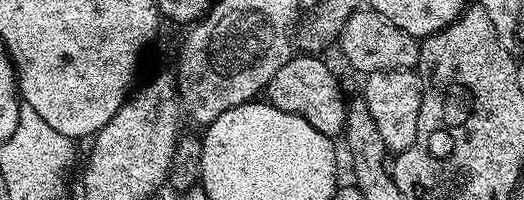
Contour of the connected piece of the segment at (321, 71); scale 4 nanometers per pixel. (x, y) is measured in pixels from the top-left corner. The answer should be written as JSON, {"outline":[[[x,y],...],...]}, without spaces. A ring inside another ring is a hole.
{"outline":[[[293,55],[273,79],[269,79],[265,90],[266,100],[289,115],[301,115],[305,123],[317,127],[321,135],[332,139],[338,138],[347,127],[348,98],[343,97],[343,89],[335,78],[335,73],[323,62],[319,55]]]}

